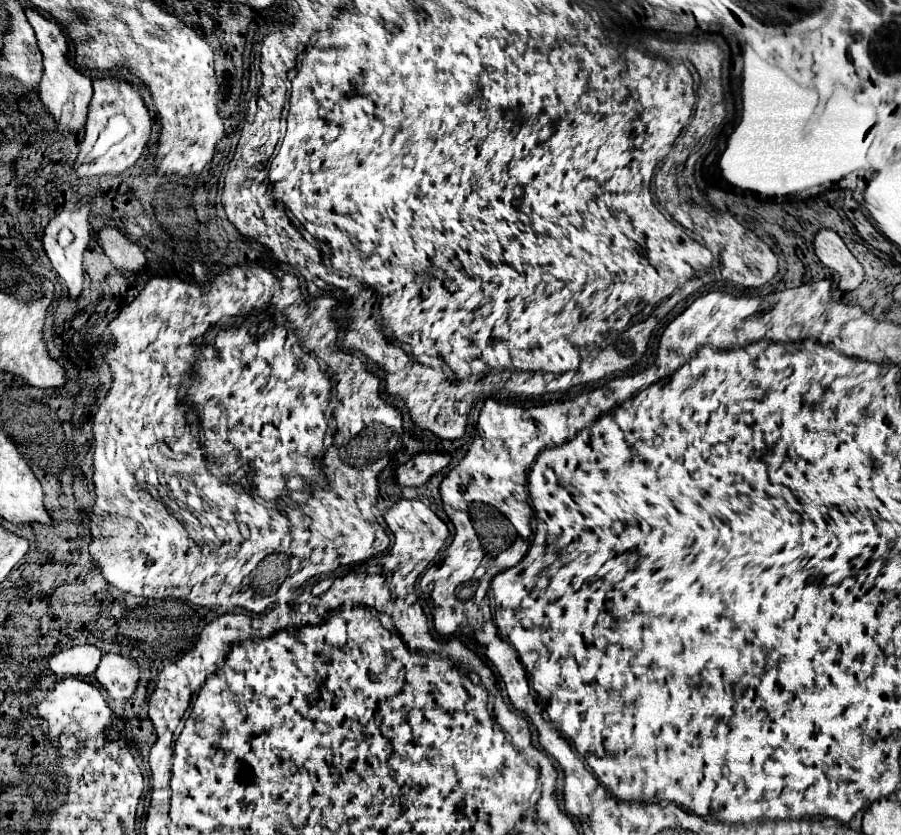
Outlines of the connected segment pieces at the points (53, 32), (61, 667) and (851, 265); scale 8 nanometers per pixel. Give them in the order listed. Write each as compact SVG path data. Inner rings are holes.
M31 8L27 10L27 20L33 26L33 30L37 34L39 48L43 52L45 70L43 70L43 80L39 84L39 90L37 90L39 100L45 106L45 110L53 116L53 120L57 122L59 132L63 132L63 134L79 132L85 128L85 122L87 122L87 110L89 110L89 102L91 102L91 94L93 94L91 78L69 64L71 62L71 60L67 60L69 40L63 32L63 26L59 26L55 20L51 20L51 18L47 18L41 12L31 10Z
M75 646L49 658L49 670L57 676L91 676L99 666L101 652L95 646Z
M819 230L815 236L815 254L817 258L831 270L835 270L839 278L839 290L841 292L851 292L855 290L863 278L863 266L857 262L857 258L849 252L845 242L839 238L837 232L833 230Z

